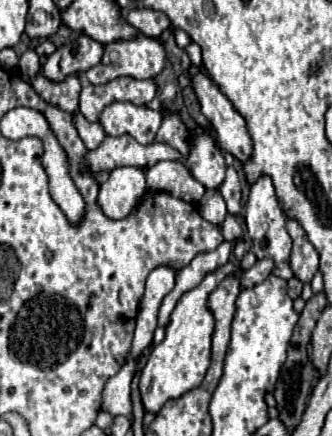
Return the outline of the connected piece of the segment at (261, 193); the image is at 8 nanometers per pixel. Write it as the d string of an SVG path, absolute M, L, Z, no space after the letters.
M262 177L250 187L250 199L248 199L248 205L246 205L244 221L246 221L246 227L248 227L248 235L252 237L252 249L254 249L258 259L270 257L276 265L288 261L290 249L292 249L292 239L286 231L286 215L282 213L282 209L278 205L270 177Z

